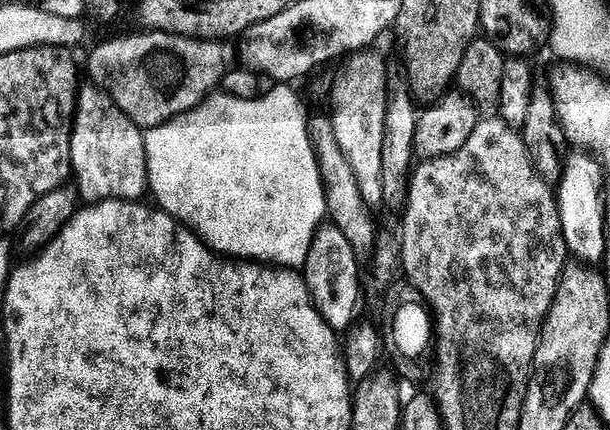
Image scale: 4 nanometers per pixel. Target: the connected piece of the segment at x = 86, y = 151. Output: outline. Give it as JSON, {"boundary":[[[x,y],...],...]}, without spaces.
{"boundary":[[[90,86],[91,88],[85,90],[82,89],[77,96],[77,116],[75,119],[75,125],[73,127],[73,143],[71,144],[71,156],[73,157],[73,173],[72,177],[77,178],[77,186],[81,189],[81,194],[86,199],[84,200],[89,204],[96,204],[98,202],[137,202],[144,194],[147,194],[149,190],[149,157],[145,154],[145,134],[143,133],[142,127],[138,126],[137,123],[132,122],[126,114],[122,114],[119,109],[104,91],[97,89],[96,87]]]}

